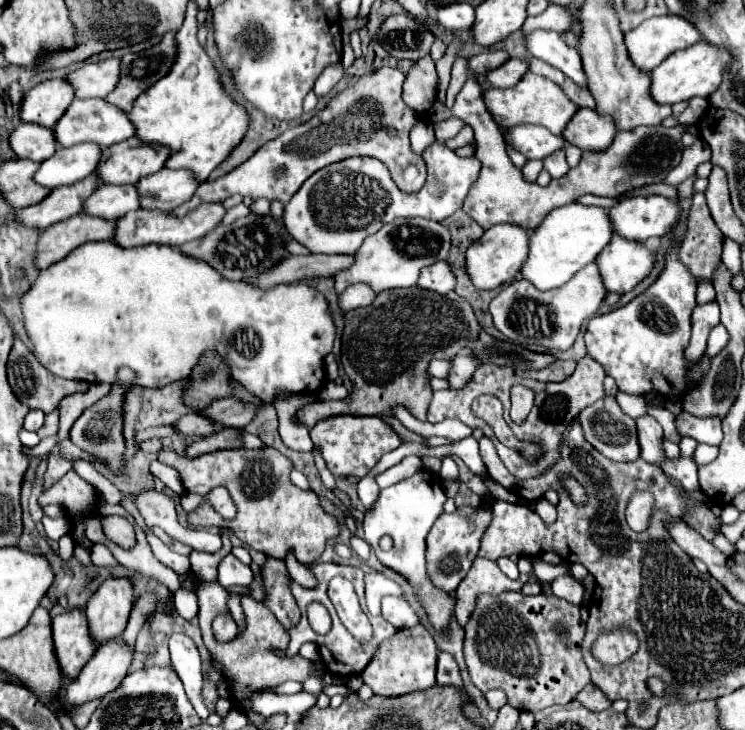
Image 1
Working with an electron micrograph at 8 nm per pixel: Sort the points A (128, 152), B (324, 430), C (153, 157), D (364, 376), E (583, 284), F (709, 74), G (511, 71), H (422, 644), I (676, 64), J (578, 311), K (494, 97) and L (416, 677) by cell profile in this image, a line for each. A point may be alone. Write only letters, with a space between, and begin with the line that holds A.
A C
B
D
E J
F I
G
H L
K

